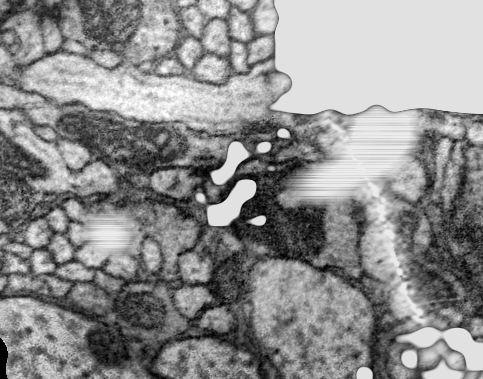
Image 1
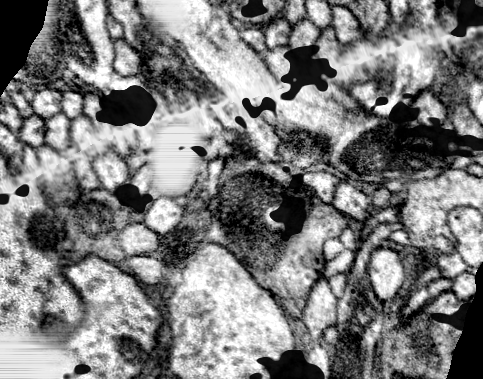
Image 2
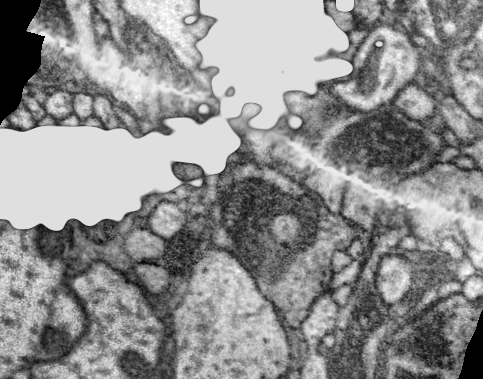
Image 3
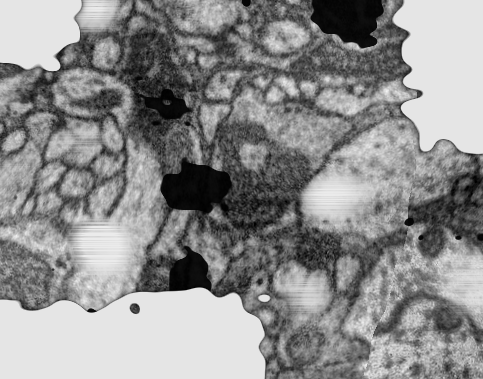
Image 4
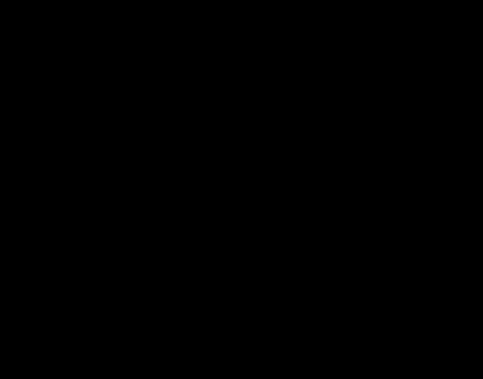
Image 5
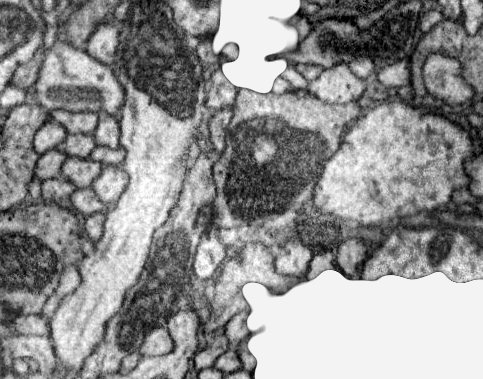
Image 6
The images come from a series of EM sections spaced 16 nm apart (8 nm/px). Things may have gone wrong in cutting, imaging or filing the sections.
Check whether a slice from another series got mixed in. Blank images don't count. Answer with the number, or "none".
none

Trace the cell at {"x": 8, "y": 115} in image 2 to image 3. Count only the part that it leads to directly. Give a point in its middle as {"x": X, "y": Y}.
{"x": 21, "y": 118}

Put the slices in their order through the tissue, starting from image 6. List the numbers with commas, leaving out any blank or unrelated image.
6, 1, 2, 3, 4

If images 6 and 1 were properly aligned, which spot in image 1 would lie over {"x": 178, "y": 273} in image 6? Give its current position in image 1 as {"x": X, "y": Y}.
{"x": 147, "y": 156}

